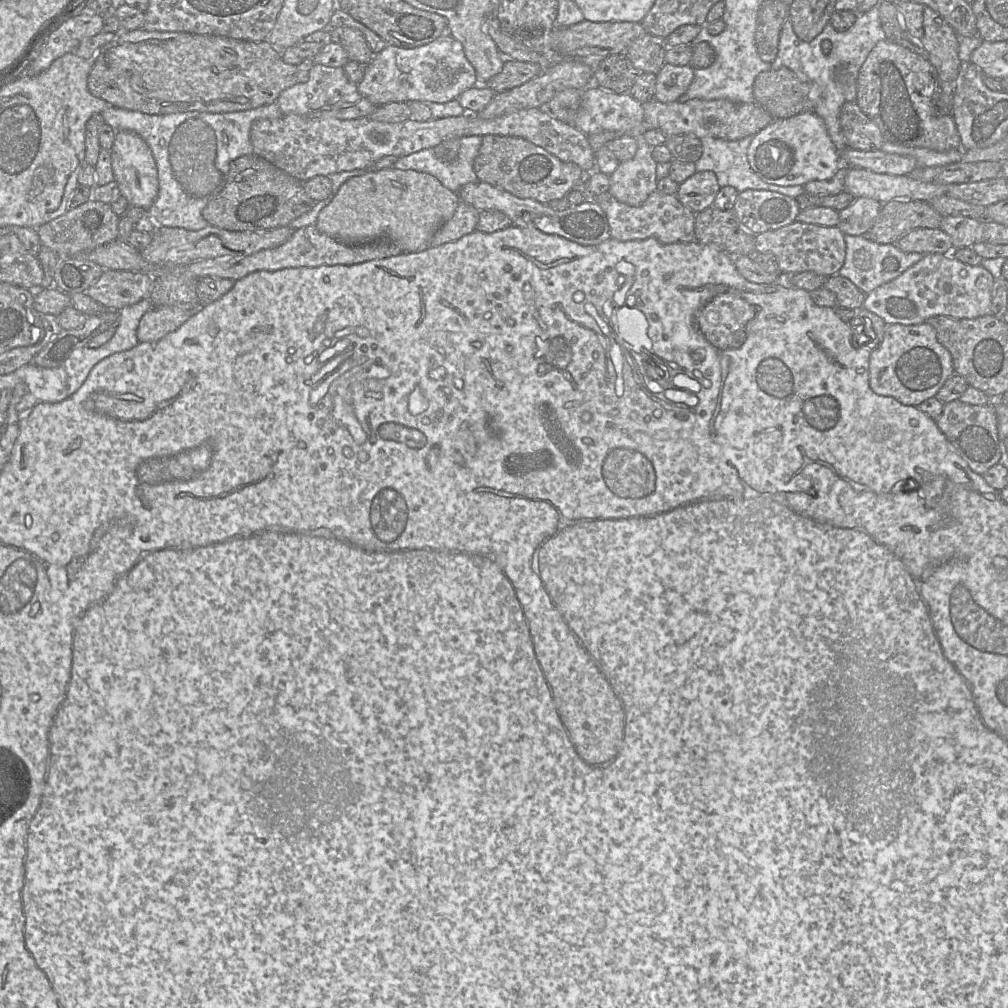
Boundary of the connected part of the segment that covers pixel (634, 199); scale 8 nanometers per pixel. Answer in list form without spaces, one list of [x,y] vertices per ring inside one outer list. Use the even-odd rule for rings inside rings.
[[[637,137],[638,148],[634,157],[620,162],[609,176],[608,192],[629,206],[640,206],[657,189],[656,165],[651,147],[645,139]]]

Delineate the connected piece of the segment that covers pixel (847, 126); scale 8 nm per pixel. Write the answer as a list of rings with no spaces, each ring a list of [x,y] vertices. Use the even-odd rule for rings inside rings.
[[[856,102],[842,105],[839,123],[847,148],[875,151],[880,150],[884,143],[879,127],[861,111]]]

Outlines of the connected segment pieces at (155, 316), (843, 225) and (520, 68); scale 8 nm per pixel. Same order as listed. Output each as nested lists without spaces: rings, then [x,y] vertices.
[[[177,306],[152,307],[141,318],[137,337],[138,342],[155,342],[176,331],[189,320],[197,308]]]
[[[855,198],[851,205],[839,211],[837,227],[844,235],[864,235],[875,223],[882,205],[882,203],[872,198]]]
[[[505,58],[502,70],[485,82],[484,85],[498,93],[520,86],[542,72],[542,67],[537,63]]]

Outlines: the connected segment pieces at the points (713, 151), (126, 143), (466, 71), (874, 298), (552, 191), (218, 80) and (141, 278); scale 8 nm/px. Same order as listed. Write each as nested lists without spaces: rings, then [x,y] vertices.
[[[747,136],[739,140],[728,141],[713,137],[700,138],[703,145],[701,157],[695,162],[696,171],[713,171],[717,177],[720,187],[732,186],[738,192],[748,189],[768,190],[778,192],[796,199],[805,189],[802,185],[796,186],[780,186],[771,184],[762,180],[751,168],[747,152],[753,136]]]
[[[116,131],[111,151],[112,169],[122,196],[130,207],[148,210],[159,193],[158,169],[152,151],[147,143],[131,131]]]
[[[445,33],[415,48],[387,44],[383,50],[374,54],[357,85],[360,94],[378,107],[391,102],[445,103],[457,99],[465,90],[477,84],[477,73],[466,58],[462,44]]]
[[[927,253],[898,277],[866,294],[863,307],[881,317],[888,325],[921,324],[932,316],[974,319],[991,314],[991,291],[994,280],[992,274],[981,265],[972,266],[963,263],[952,254]]]
[[[493,134],[482,136],[481,146],[474,159],[474,171],[480,181],[517,197],[534,199],[544,204],[564,198],[588,174],[575,163],[564,162],[526,139]]]
[[[143,28],[120,31],[95,55],[87,85],[93,96],[105,100],[110,105],[152,115],[190,111],[227,113],[251,110],[275,102],[284,90],[309,79],[313,59],[303,59],[297,65],[287,64],[278,53],[284,49],[272,46],[265,40],[253,42],[186,32],[146,31]]]
[[[104,270],[99,280],[86,290],[86,294],[108,310],[120,311],[149,297],[154,278],[149,274]]]

